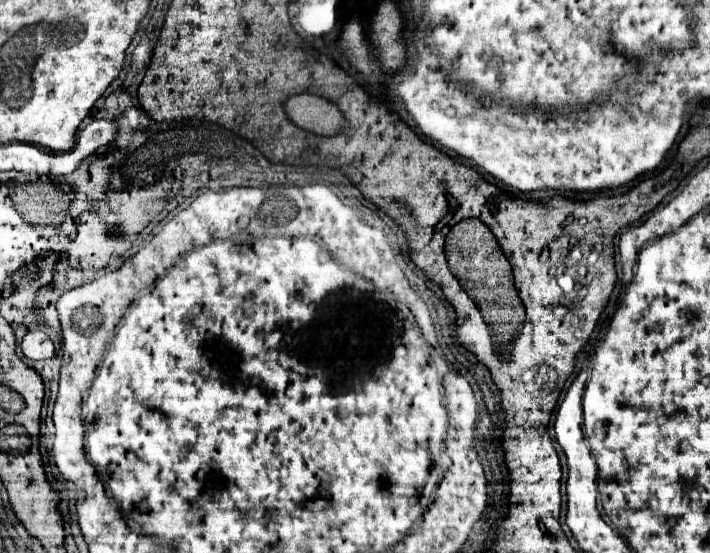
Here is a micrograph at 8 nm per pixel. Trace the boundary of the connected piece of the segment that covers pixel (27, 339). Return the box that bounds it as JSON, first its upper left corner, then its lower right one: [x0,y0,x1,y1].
[22,330,54,360]

